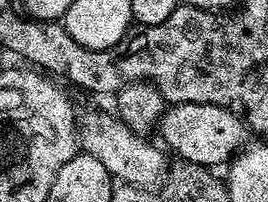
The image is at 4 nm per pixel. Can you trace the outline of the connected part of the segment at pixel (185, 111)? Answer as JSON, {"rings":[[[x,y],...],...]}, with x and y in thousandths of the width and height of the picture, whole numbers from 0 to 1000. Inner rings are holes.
{"rings":[[[657,510],[623,525],[604,584],[590,594],[586,644],[604,649],[608,698],[601,693],[601,703],[638,752],[649,743],[664,762],[668,792],[772,837],[813,837],[825,807],[825,827],[854,812],[925,708],[922,619],[892,589],[881,559],[866,559],[821,520]]]}

